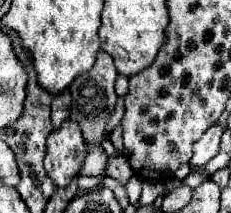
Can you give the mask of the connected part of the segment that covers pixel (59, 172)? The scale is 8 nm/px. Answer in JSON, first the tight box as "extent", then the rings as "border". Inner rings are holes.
{"extent":[45,120,87,188],"border":[[[67,120],[59,130],[47,138],[45,170],[59,188],[67,188],[69,182],[79,176],[83,160],[87,156],[87,144],[73,120]]]}

